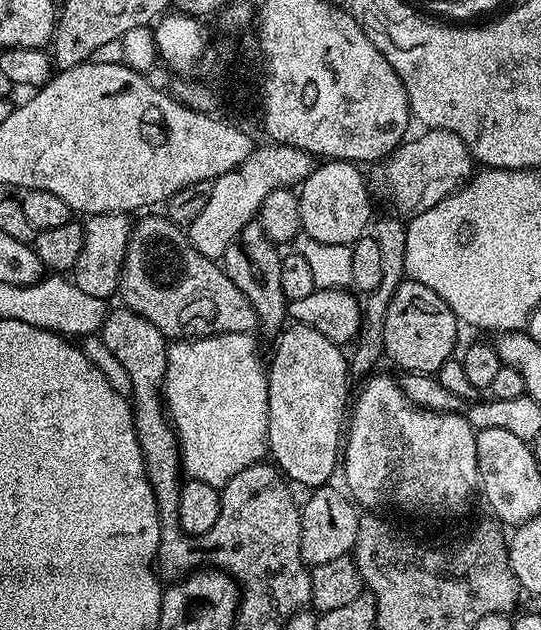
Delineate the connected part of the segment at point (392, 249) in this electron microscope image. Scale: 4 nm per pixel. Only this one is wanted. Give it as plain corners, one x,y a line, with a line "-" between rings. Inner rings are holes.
391,214
387,217
380,217
374,222
373,236
379,244
379,252
382,257
382,278
379,287
366,296
361,310
361,327
355,338
354,351
350,352
348,363
350,376
355,379
364,379
370,376
379,361
384,358
385,344
383,343
383,324
387,315
387,307
395,291
405,279
406,265
406,235
408,228
402,218

